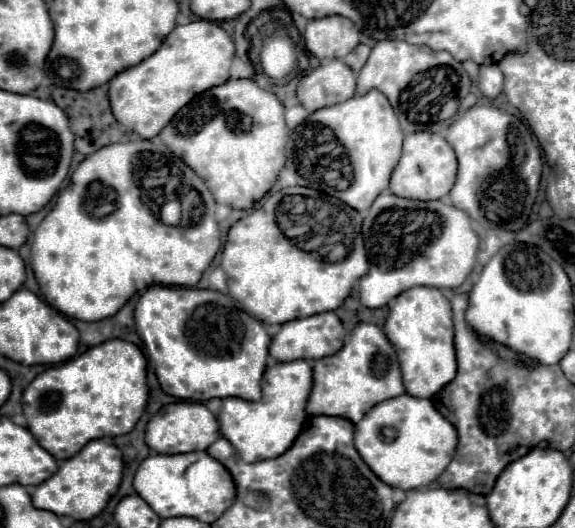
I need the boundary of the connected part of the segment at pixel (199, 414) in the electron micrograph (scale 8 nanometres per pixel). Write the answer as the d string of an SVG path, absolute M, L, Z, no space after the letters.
M177 401L161 407L147 423L145 443L149 449L157 453L189 453L189 451L205 451L213 441L221 437L219 423L215 415L203 405L193 401Z

